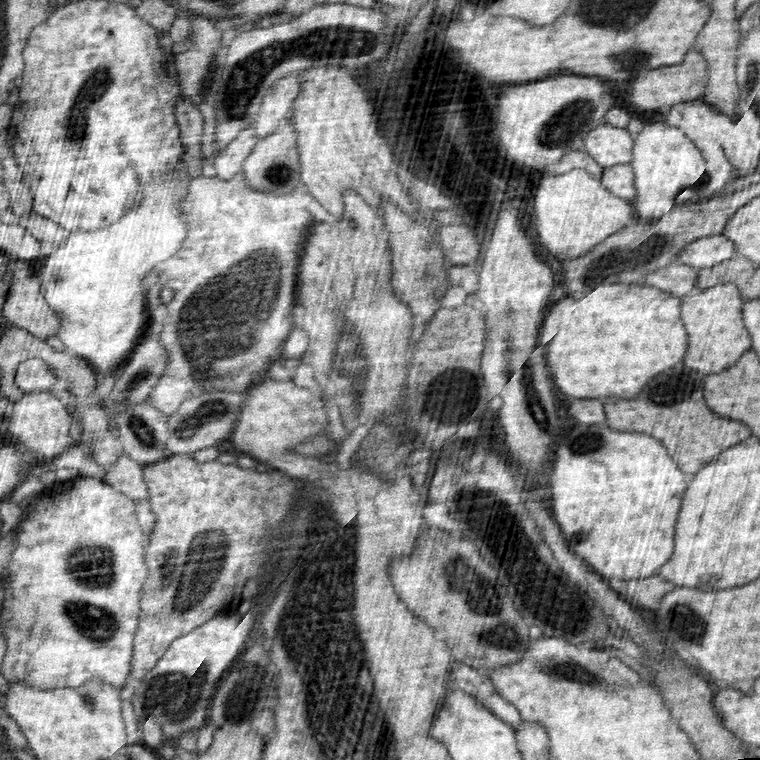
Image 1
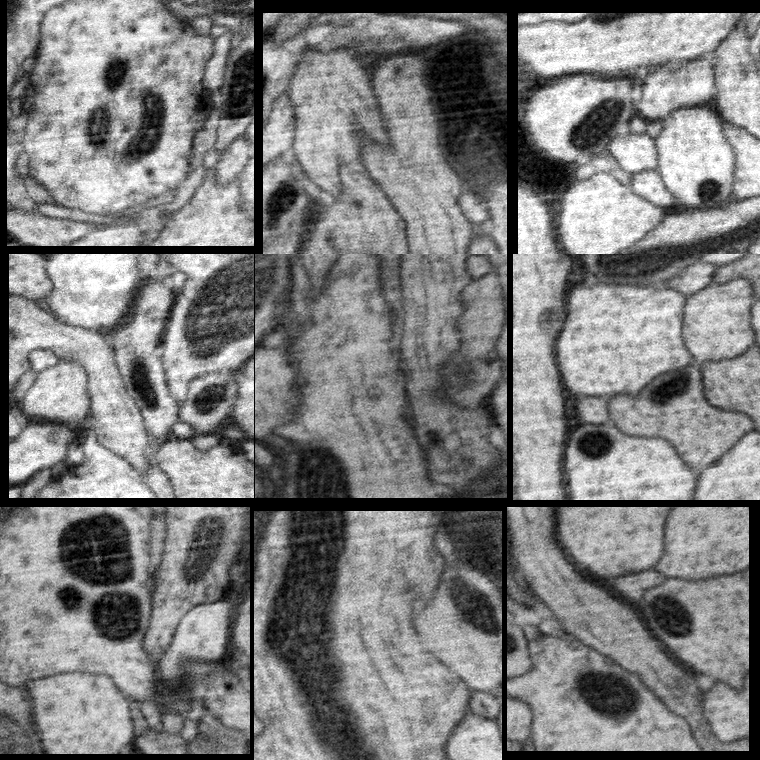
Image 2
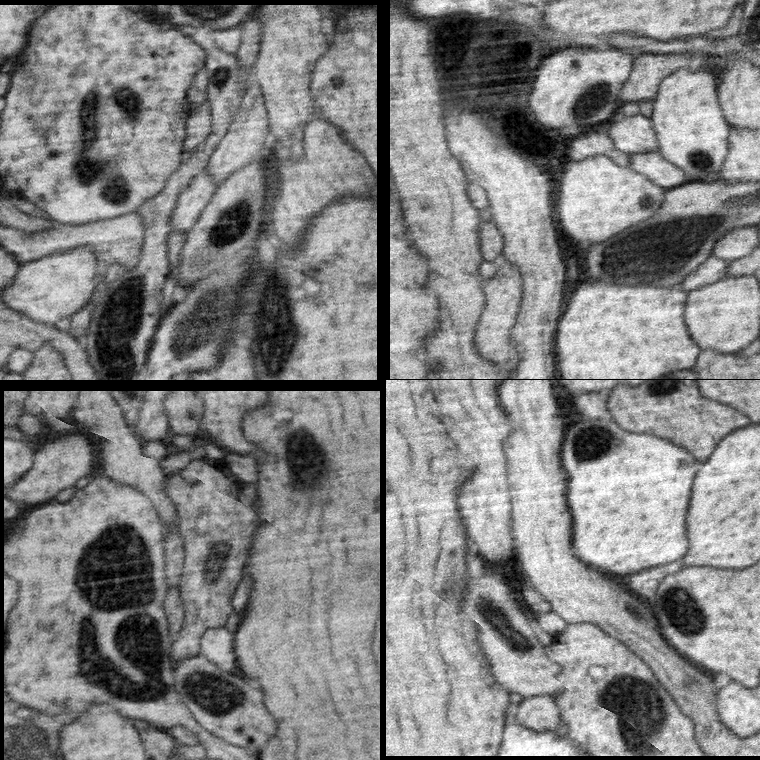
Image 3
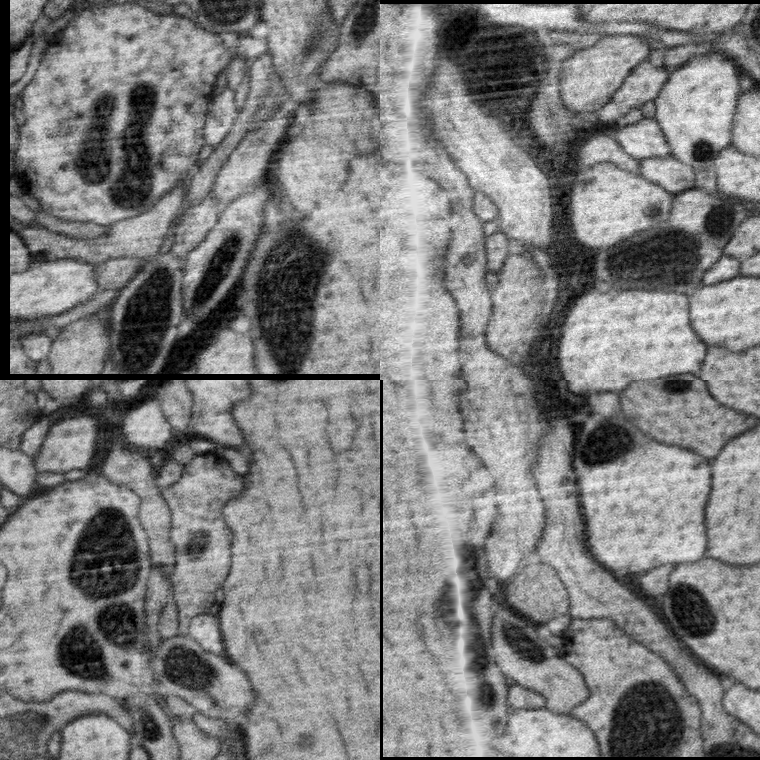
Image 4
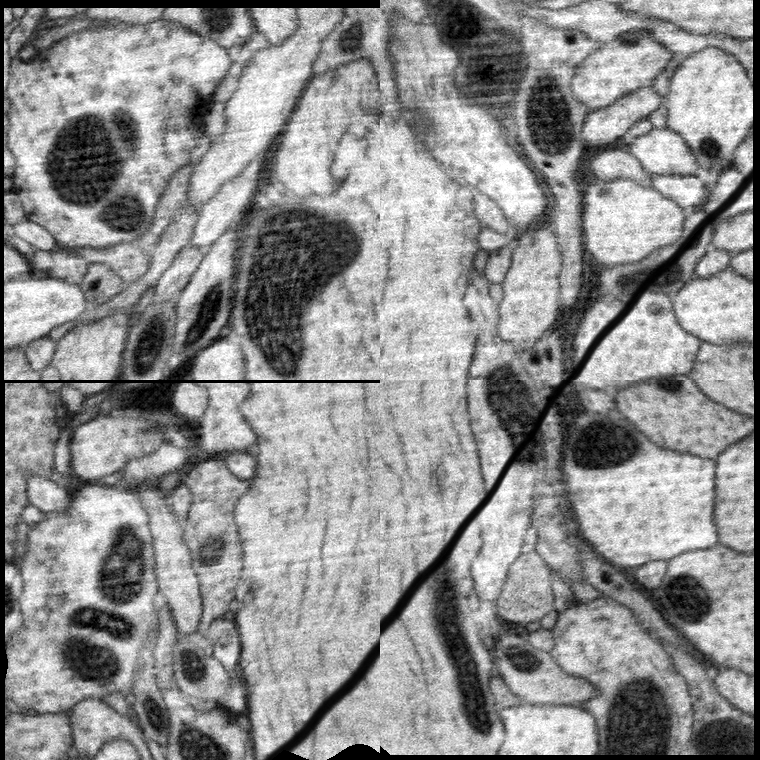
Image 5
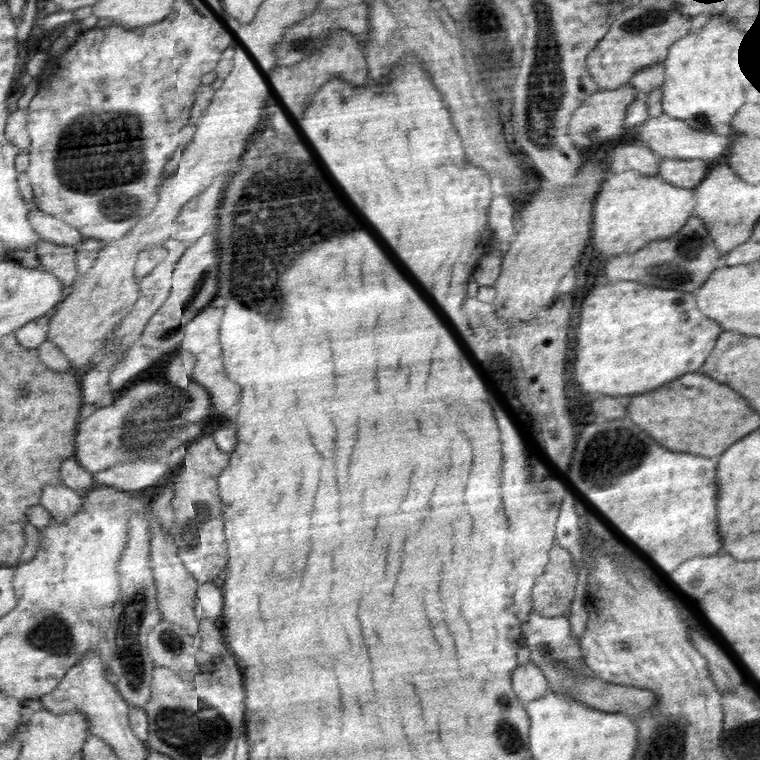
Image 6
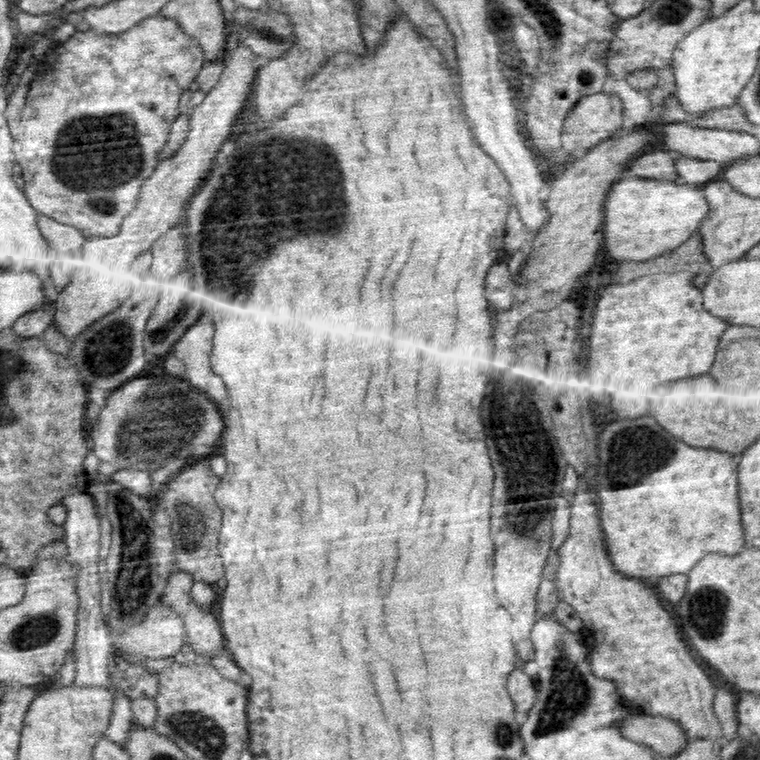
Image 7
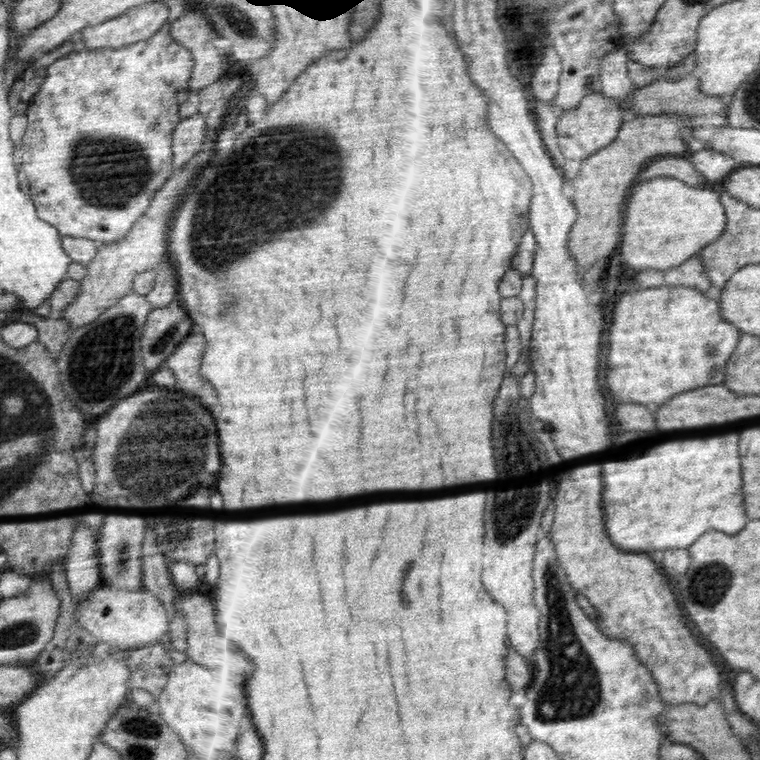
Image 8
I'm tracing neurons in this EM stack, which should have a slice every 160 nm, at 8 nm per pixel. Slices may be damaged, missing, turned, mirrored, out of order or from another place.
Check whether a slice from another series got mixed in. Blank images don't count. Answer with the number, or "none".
none

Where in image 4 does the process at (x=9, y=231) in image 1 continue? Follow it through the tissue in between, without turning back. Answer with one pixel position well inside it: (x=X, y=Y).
(x=141, y=239)

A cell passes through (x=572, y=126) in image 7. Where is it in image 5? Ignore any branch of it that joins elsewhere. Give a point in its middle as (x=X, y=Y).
(x=605, y=125)

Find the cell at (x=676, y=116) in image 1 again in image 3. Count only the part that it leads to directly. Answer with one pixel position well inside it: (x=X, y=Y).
(x=753, y=156)

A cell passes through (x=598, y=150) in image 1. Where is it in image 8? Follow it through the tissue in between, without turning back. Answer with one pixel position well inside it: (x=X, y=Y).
(x=746, y=145)

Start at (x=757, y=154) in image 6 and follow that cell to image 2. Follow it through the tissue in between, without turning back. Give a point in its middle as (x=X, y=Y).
(x=742, y=99)

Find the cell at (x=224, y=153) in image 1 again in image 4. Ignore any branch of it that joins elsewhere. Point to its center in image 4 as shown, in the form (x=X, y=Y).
(x=200, y=222)

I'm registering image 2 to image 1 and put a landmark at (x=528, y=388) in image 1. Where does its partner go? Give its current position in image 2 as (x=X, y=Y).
(x=527, y=389)

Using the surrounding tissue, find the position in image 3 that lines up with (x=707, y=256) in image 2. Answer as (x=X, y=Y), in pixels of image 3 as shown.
(x=702, y=256)

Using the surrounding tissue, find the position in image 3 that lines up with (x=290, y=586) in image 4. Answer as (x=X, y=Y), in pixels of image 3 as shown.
(x=302, y=597)

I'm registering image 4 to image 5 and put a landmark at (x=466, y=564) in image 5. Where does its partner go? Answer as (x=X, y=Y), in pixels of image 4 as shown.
(x=487, y=565)

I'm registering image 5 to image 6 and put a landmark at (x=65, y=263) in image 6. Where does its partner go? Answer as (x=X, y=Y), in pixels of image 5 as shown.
(x=70, y=277)

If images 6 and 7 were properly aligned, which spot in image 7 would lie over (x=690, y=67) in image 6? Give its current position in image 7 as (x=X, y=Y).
(x=692, y=68)

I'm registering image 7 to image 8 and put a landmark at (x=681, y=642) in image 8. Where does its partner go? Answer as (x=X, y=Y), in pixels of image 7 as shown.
(x=685, y=665)

